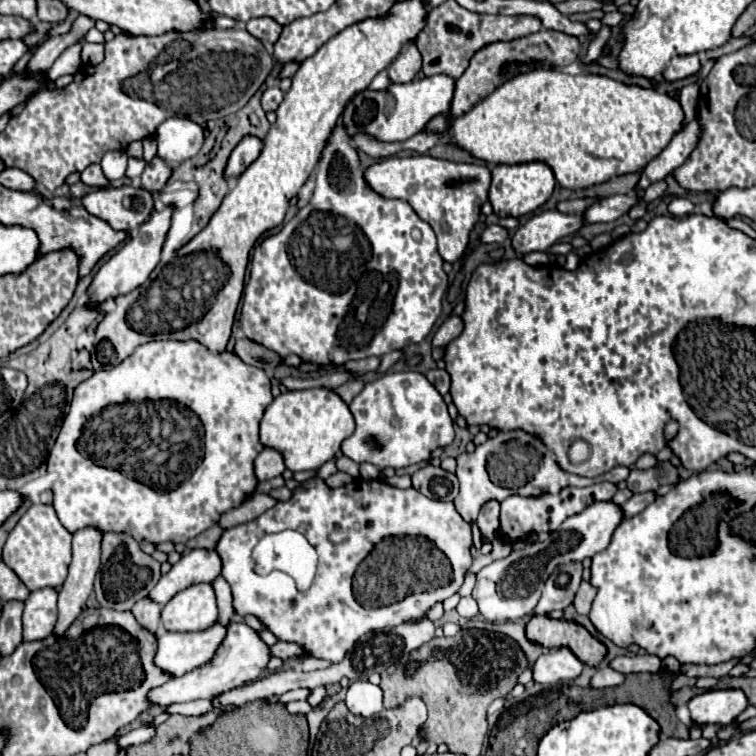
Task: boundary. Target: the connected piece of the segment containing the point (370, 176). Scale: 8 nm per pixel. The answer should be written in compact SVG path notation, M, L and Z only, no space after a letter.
M431 156L385 158L365 170L369 186L385 198L405 200L421 220L425 220L437 236L437 248L445 262L457 262L467 244L469 234L479 220L481 208L487 202L491 170L483 164L457 164Z

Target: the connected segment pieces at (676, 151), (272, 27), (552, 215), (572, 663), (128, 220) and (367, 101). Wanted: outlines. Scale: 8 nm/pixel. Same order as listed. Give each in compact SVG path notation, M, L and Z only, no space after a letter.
M697 118L683 124L681 132L677 132L677 136L673 136L673 140L667 144L667 148L647 164L637 188L647 188L649 184L663 180L677 166L681 166L685 162L685 158L691 154L691 150L695 148L695 144L699 140L699 132L701 132L701 128L699 128Z
M267 16L249 20L245 30L249 34L253 34L255 38L259 38L261 42L265 42L265 44L273 44L279 38L279 34L281 34L281 26L273 18L267 18Z
M557 210L541 212L517 228L517 232L511 236L511 246L517 254L545 252L559 238L577 232L581 226L583 218L579 214L561 214Z
M557 648L539 656L539 660L533 664L533 680L543 684L569 682L575 680L583 668L585 664L569 648Z
M133 186L99 188L85 194L79 202L89 214L125 232L133 232L153 210L153 194Z
M445 74L415 80L409 84L391 84L391 100L387 90L365 90L349 100L349 104L343 110L343 122L351 136L355 136L357 132L367 132L383 142L407 140L421 132L421 128L425 128L425 124L433 120L437 112L445 112L445 108L449 108L449 100L453 100L453 84L455 78Z

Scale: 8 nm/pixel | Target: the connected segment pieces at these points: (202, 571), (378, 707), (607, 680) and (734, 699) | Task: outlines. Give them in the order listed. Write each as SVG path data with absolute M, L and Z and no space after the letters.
M189 550L167 574L161 576L157 586L147 594L157 604L167 604L177 592L201 584L213 582L221 574L221 558L215 550Z
M357 680L347 690L347 708L363 718L371 718L383 710L383 690L367 680Z
M605 666L605 668L599 668L593 678L591 678L591 688L609 688L609 686L619 686L621 682L625 680L623 674L615 672L613 668Z
M707 690L693 696L689 702L691 720L699 726L705 724L731 724L747 708L747 698L741 690Z

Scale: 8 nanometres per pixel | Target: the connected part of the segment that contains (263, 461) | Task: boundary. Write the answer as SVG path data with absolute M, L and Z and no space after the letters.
M263 448L261 454L255 458L255 476L257 476L259 482L275 478L275 476L281 476L283 470L285 470L283 458L273 448Z

